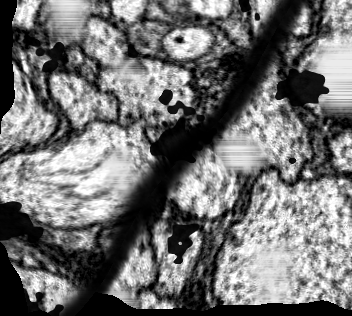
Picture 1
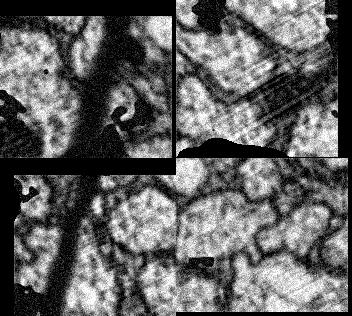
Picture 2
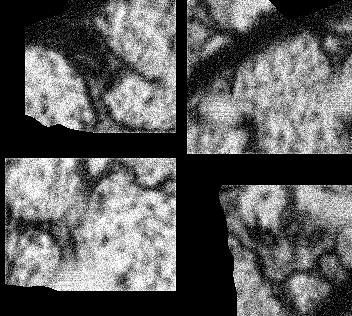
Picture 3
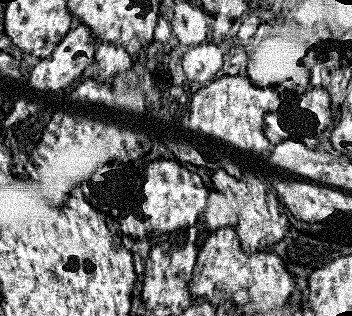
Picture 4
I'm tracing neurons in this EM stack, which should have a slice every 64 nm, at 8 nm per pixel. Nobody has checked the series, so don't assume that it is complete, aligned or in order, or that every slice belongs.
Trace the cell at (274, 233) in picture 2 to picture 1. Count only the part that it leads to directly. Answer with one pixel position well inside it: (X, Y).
(81, 102)

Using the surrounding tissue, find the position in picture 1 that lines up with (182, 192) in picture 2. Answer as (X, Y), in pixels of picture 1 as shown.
(189, 56)

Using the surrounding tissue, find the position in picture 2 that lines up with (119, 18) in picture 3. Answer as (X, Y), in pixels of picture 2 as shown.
(246, 54)

